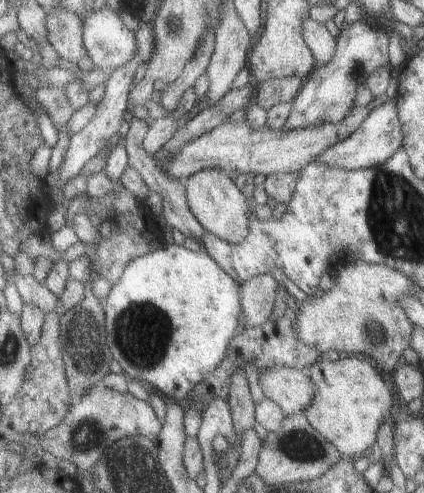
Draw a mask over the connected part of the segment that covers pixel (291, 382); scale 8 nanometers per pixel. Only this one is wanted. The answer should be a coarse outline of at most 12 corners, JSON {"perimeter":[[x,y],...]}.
{"perimeter":[[272,367],[259,375],[262,396],[287,415],[312,405],[308,371]]}

